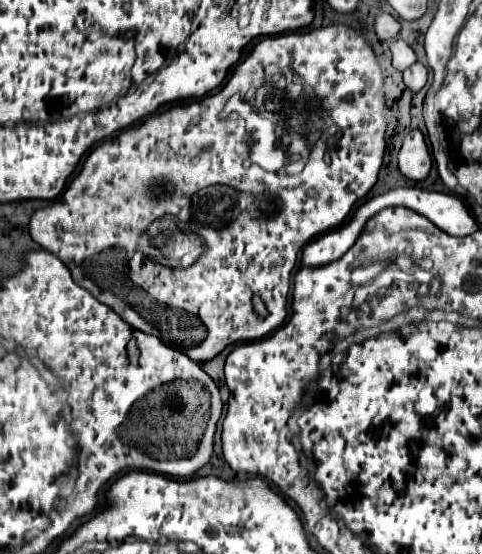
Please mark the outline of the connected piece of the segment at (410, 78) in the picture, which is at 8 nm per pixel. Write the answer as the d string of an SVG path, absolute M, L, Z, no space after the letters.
M421 63L411 65L411 67L403 73L405 85L407 85L413 93L417 93L419 89L423 89L423 87L425 87L427 77L429 77L429 75L427 75L427 67L425 67L425 65L421 65Z

